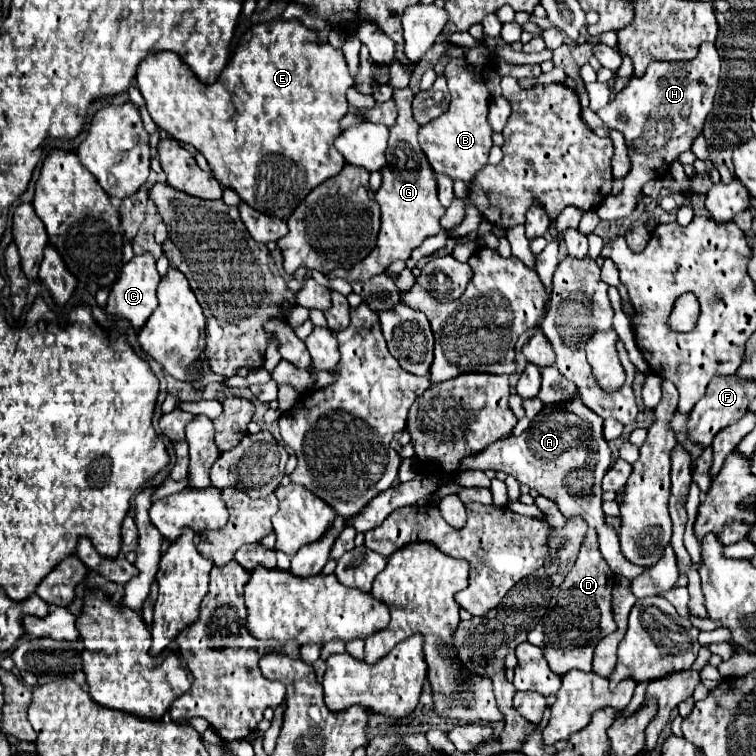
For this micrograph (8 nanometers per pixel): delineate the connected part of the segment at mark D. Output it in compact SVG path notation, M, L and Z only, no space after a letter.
M589 529L579 557L573 565L573 569L567 573L565 581L553 589L553 599L549 603L547 617L529 633L527 641L533 645L539 645L543 649L543 655L557 675L563 675L571 669L579 671L591 671L593 661L593 649L605 635L611 635L617 625L613 621L611 611L611 589L615 585L615 575L611 569L607 569L607 563L603 561L597 545L595 531Z

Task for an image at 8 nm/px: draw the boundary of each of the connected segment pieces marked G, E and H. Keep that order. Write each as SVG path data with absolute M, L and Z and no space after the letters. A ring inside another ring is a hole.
M411 87L393 91L393 101L397 103L399 115L395 125L391 127L389 147L385 151L387 165L381 169L383 185L375 193L375 199L381 207L381 229L377 235L375 249L363 261L355 263L351 269L341 269L339 273L335 273L337 277L347 279L349 283L357 279L365 281L367 277L383 273L391 261L397 261L397 259L407 261L415 247L419 247L429 235L437 235L441 231L439 219L445 215L445 207L439 203L439 197L437 197L435 171L431 169L417 139L419 123L413 119L413 111L411 111L413 97L415 95Z
M277 17L271 23L249 27L239 39L231 61L211 85L199 81L189 65L173 51L147 55L139 63L135 79L157 127L165 129L177 141L199 149L221 185L235 189L253 209L279 219L287 219L317 185L343 169L345 159L333 141L341 129L365 120L363 113L347 113L347 89L353 85L353 79L341 49L323 43L317 31L305 27L299 19L283 21Z
M703 43L693 61L649 65L645 77L641 79L633 77L633 81L623 91L617 93L615 101L611 101L607 107L597 111L597 115L605 125L623 133L629 149L629 159L631 159L631 171L623 179L621 193L615 197L609 195L603 207L597 209L597 215L603 221L615 221L631 215L631 211L637 205L639 189L653 179L663 179L669 173L671 163L683 151L691 149L693 139L697 137L699 129L705 123L707 113L713 107L713 97L719 85L719 63L721 61L715 45ZM619 113L625 113L629 121L619 123L617 121ZM671 149L679 149L679 151L671 151ZM643 151L647 153L643 155Z

